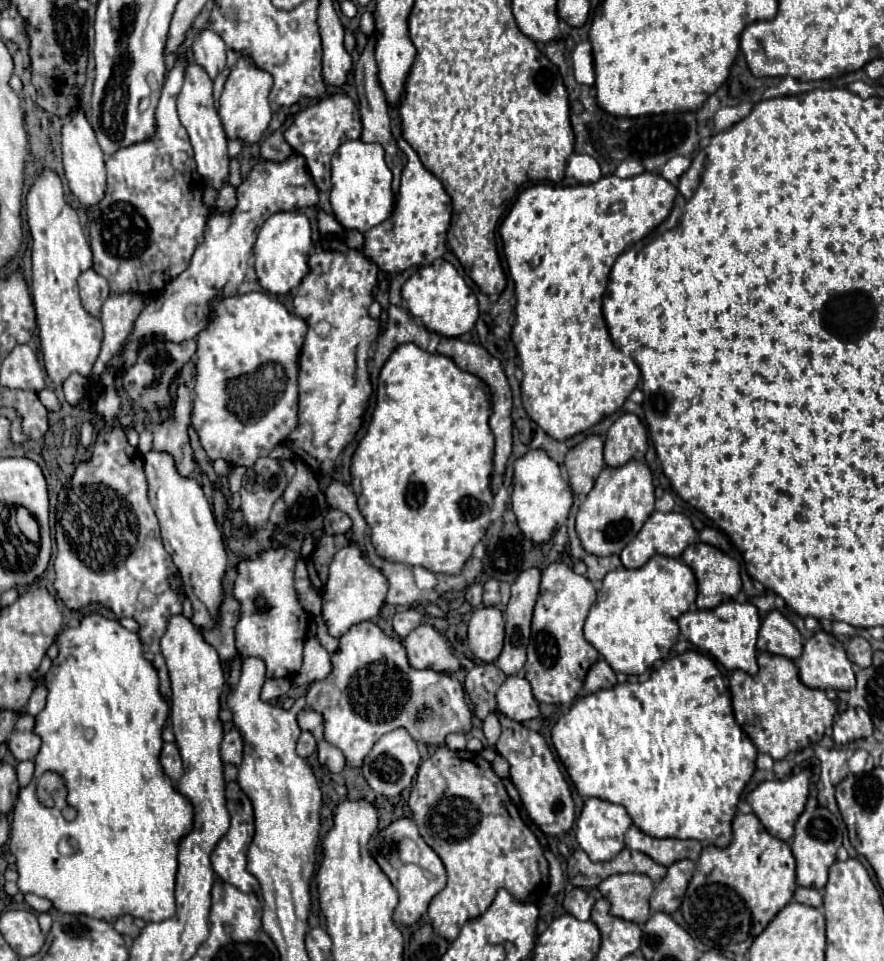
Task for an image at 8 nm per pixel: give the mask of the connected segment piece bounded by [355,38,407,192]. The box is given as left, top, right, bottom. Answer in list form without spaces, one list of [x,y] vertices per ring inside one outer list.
[[[371,38],[367,48],[363,50],[357,66],[355,66],[355,84],[357,84],[357,94],[359,94],[359,110],[361,110],[361,124],[363,124],[363,134],[361,134],[361,140],[365,142],[379,142],[383,148],[385,148],[385,162],[389,166],[389,170],[393,172],[393,190],[397,192],[397,186],[399,186],[399,178],[401,178],[401,172],[407,164],[407,158],[405,154],[399,150],[393,134],[391,134],[391,118],[389,118],[389,106],[385,102],[385,96],[383,96],[383,90],[377,82],[377,64],[375,64],[375,58],[373,58],[373,52],[375,52],[375,40]]]

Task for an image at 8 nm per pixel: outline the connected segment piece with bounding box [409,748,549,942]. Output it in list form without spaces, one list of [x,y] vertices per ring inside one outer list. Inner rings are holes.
[[[439,748],[431,758],[421,764],[417,780],[411,788],[409,808],[419,826],[425,842],[439,854],[447,870],[447,886],[431,900],[429,918],[433,930],[447,942],[453,942],[459,934],[459,926],[473,920],[491,906],[499,888],[507,888],[515,900],[537,904],[549,890],[549,864],[543,858],[543,848],[529,826],[521,820],[513,806],[501,778],[493,772],[491,764],[475,752],[453,752]]]

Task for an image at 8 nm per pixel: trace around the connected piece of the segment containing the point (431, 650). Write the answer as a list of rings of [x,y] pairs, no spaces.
[[[433,624],[417,626],[403,642],[413,668],[431,668],[439,674],[455,674],[461,668],[453,644]]]

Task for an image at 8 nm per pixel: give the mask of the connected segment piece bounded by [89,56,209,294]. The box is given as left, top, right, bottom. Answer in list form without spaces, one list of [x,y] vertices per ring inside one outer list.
[[[185,56],[177,58],[175,66],[169,70],[165,78],[165,86],[155,110],[157,116],[155,136],[147,142],[139,142],[117,150],[117,154],[109,156],[105,162],[107,190],[105,190],[105,198],[91,208],[89,234],[91,234],[91,250],[93,250],[93,268],[107,278],[111,292],[115,294],[129,292],[129,290],[157,292],[159,286],[165,286],[189,266],[189,258],[193,256],[195,246],[201,242],[201,234],[209,210],[201,202],[203,180],[197,174],[187,130],[183,128],[177,116],[177,94],[183,86],[187,66],[189,62]]]

